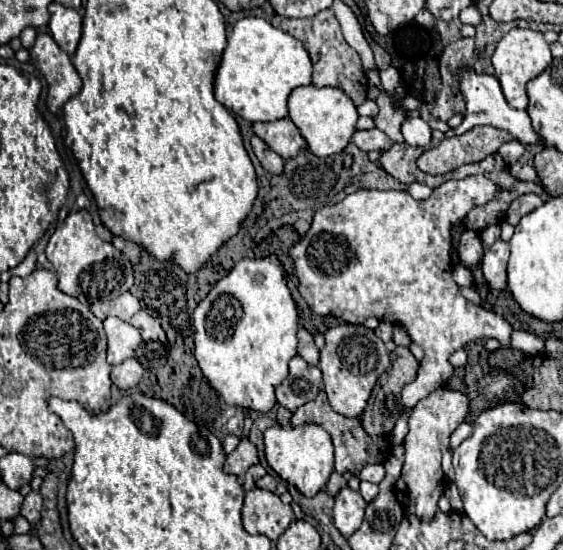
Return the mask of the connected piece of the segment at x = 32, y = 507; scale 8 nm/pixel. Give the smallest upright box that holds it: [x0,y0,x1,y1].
[20,491,42,523]

